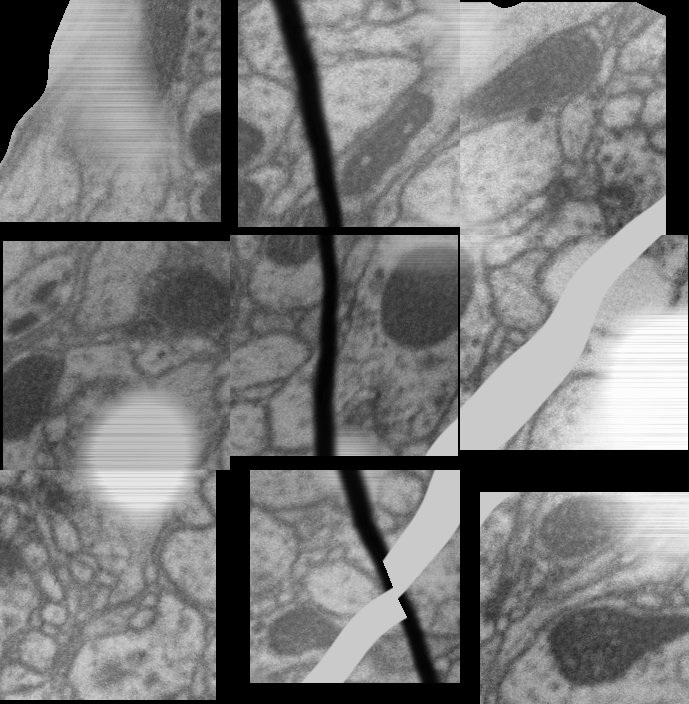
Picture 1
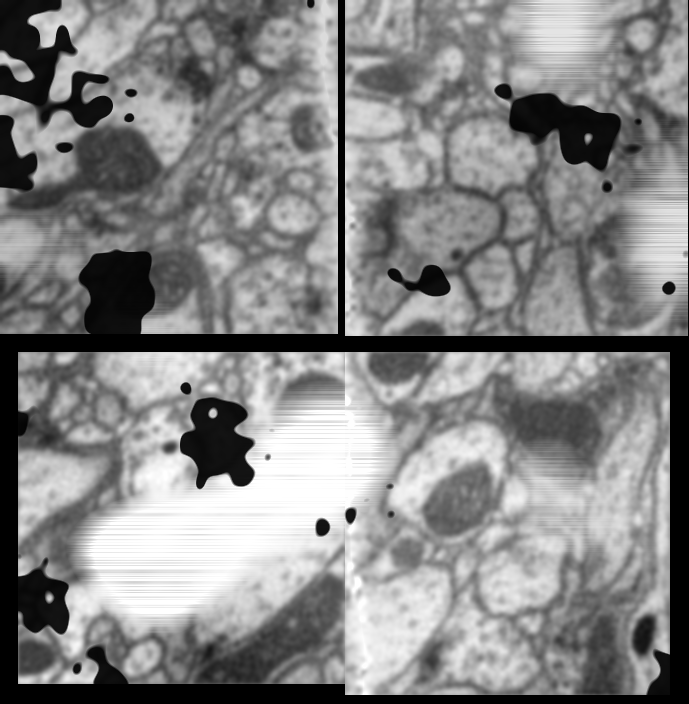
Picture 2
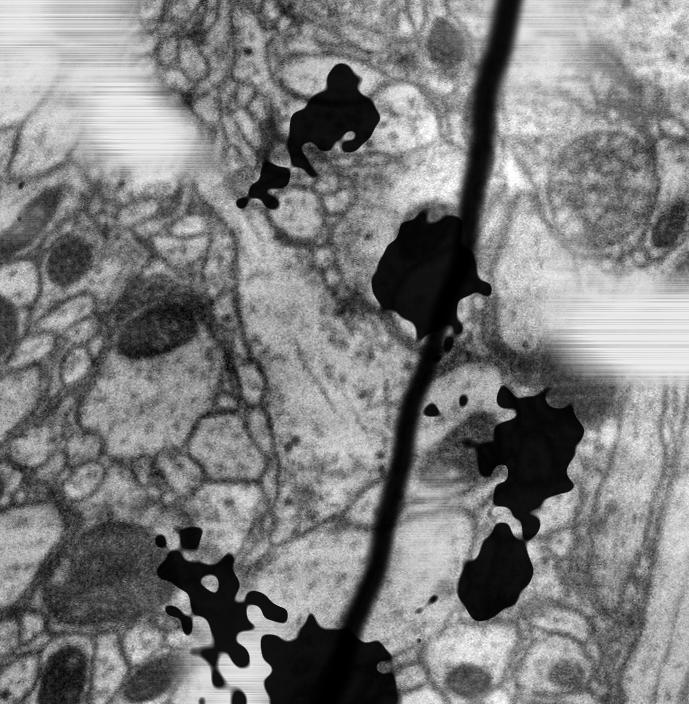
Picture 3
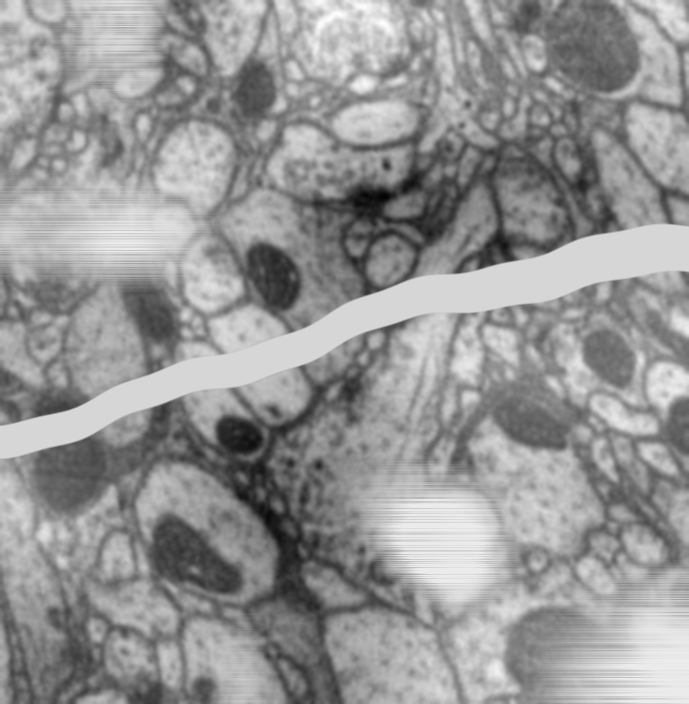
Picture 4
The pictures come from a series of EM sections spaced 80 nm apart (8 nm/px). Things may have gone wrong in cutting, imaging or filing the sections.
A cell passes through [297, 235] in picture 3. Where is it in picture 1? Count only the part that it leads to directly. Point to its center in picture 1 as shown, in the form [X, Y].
[399, 492]

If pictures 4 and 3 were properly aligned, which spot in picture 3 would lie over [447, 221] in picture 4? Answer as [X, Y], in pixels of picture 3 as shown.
[230, 173]

